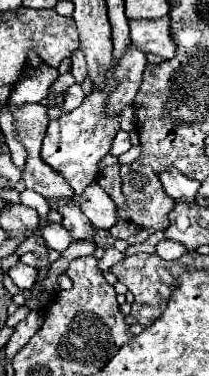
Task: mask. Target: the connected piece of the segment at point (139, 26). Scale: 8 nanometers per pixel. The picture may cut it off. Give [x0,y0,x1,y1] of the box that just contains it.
[130,16,176,60]

